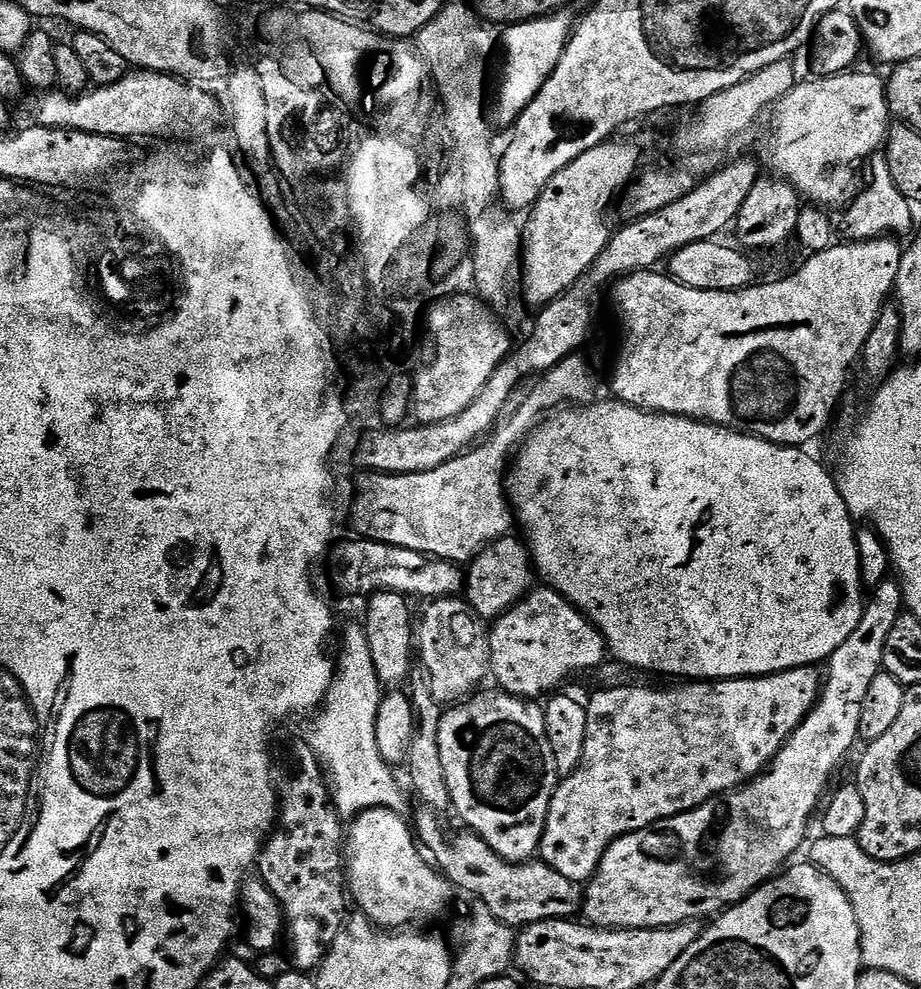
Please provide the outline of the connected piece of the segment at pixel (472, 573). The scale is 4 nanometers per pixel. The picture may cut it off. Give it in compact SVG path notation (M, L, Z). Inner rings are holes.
M513 538L496 540L466 568L466 600L481 618L495 618L524 599L533 587L534 565L525 545Z

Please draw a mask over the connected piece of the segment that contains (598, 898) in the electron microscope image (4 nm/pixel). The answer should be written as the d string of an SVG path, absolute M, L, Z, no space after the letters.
M886 579L877 588L871 589L864 606L864 613L854 630L854 634L850 634L850 638L846 638L846 642L842 642L842 646L838 646L838 650L834 650L834 654L829 656L826 661L828 676L826 672L822 680L822 691L819 700L816 701L816 707L800 723L798 730L794 730L794 734L784 743L784 748L776 755L776 759L756 779L748 781L747 784L741 784L739 788L732 788L729 792L724 792L721 796L716 796L714 799L698 805L697 808L691 808L689 812L683 812L677 816L667 816L665 820L658 821L651 828L643 828L637 832L627 832L624 836L618 837L604 851L604 856L600 859L600 865L597 866L596 873L592 875L591 880L587 881L586 887L583 889L583 919L598 928L669 928L671 924L680 924L684 920L700 920L705 918L704 916L708 916L707 918L715 917L721 909L727 910L733 904L740 903L745 896L751 894L761 884L773 879L793 859L791 856L799 850L800 843L803 842L804 835L808 832L808 819L811 818L812 811L816 808L816 803L818 803L817 808L821 803L822 797L825 795L824 787L827 786L828 779L835 774L836 767L844 760L844 755L855 744L858 744L860 723L862 722L862 702L866 702L866 694L870 691L870 682L874 682L874 678L882 670L886 638L890 634L891 628L894 627L894 622L898 622L898 618L905 611L905 608L904 591L901 590L899 583L895 579Z

